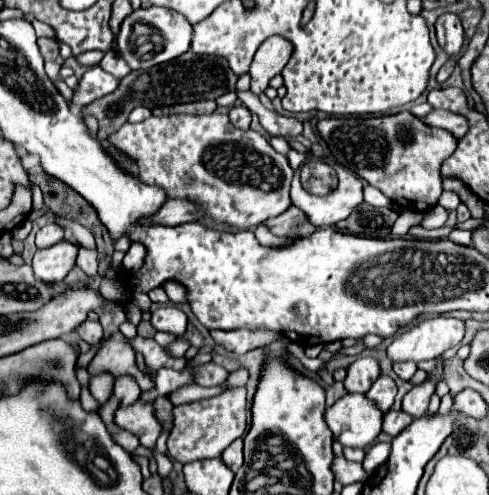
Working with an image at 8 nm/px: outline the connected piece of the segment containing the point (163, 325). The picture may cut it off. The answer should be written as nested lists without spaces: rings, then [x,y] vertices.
[[[162,306],[152,312],[152,326],[160,332],[170,332],[180,338],[186,332],[186,324],[186,314],[176,306]]]

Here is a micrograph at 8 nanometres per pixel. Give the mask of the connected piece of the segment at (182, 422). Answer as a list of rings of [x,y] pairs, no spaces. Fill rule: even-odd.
[[[228,388],[222,394],[174,408],[174,428],[168,438],[168,454],[186,464],[194,460],[220,458],[222,452],[246,434],[246,388]]]

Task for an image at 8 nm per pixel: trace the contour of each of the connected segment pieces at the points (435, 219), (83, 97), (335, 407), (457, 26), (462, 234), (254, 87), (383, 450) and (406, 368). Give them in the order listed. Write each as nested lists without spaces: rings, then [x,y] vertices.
[[[437,204],[424,213],[424,220],[421,225],[427,229],[440,228],[445,226],[447,218],[448,211]]]
[[[92,66],[80,80],[76,92],[74,92],[74,100],[70,102],[72,106],[86,106],[110,92],[114,92],[114,88],[120,84],[118,78],[114,78],[112,74],[104,72],[100,66]]]
[[[346,394],[326,410],[332,434],[352,448],[368,448],[382,430],[384,412],[364,394]]]
[[[450,12],[442,14],[436,22],[436,36],[438,36],[438,44],[446,52],[460,52],[464,42],[464,30],[462,30],[460,18]]]
[[[454,228],[448,238],[450,238],[454,244],[460,244],[460,246],[472,246],[472,238],[470,238],[470,232],[468,232],[468,230]]]
[[[271,36],[258,48],[249,69],[251,77],[250,90],[254,94],[262,94],[270,80],[282,72],[286,60],[292,54],[292,45],[282,36]]]
[[[390,442],[372,444],[372,446],[368,448],[368,452],[366,452],[366,456],[364,456],[364,462],[362,462],[364,470],[366,470],[368,474],[372,474],[378,466],[382,466],[382,464],[388,460],[388,456],[390,456],[390,448],[392,448]]]
[[[404,362],[404,364],[392,364],[392,368],[394,368],[394,372],[402,378],[402,380],[410,380],[412,378],[412,374],[416,372],[416,364],[412,364],[412,362]]]

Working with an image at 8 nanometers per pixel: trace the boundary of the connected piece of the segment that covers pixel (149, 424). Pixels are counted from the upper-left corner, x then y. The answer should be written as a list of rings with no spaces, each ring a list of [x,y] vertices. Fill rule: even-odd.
[[[134,402],[132,406],[120,408],[116,410],[114,422],[124,428],[130,430],[132,434],[138,436],[140,444],[146,448],[156,448],[156,438],[160,436],[160,422],[154,418],[154,408],[152,404],[144,404],[144,402]]]

